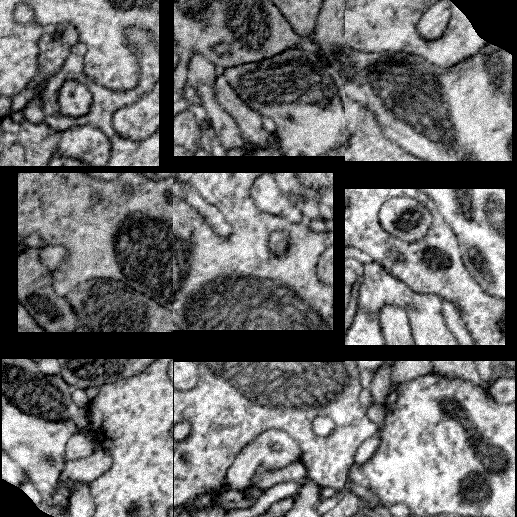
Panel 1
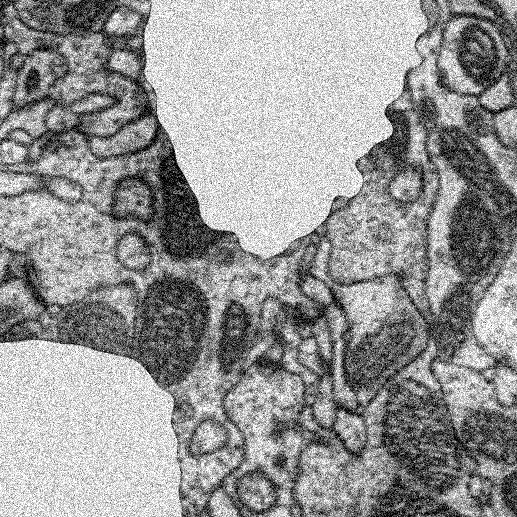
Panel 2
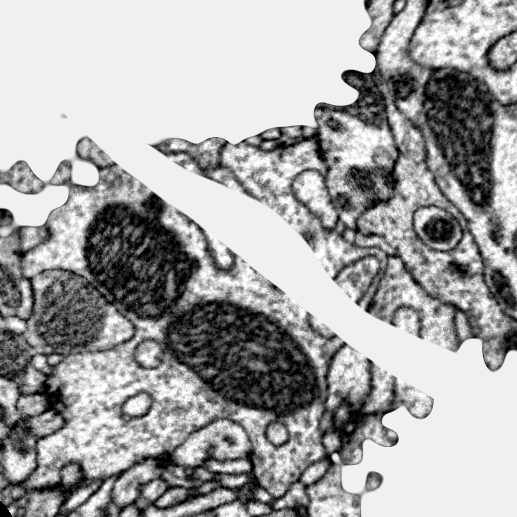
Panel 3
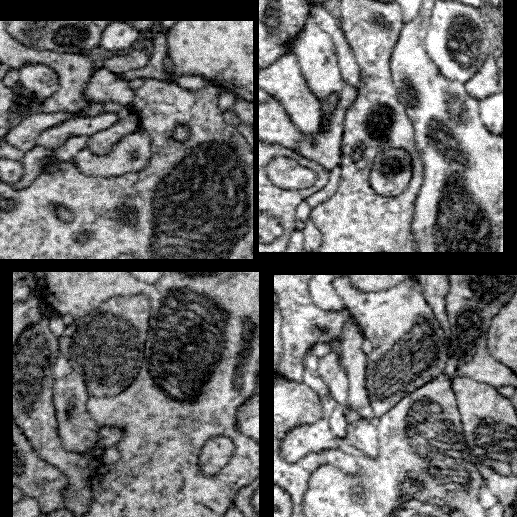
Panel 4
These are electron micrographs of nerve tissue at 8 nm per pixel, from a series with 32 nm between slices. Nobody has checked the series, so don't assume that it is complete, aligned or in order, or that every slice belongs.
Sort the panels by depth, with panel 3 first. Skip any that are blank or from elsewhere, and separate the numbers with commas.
3, 1, 4, 2

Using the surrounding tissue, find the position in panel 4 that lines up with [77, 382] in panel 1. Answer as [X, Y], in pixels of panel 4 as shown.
[66, 336]

